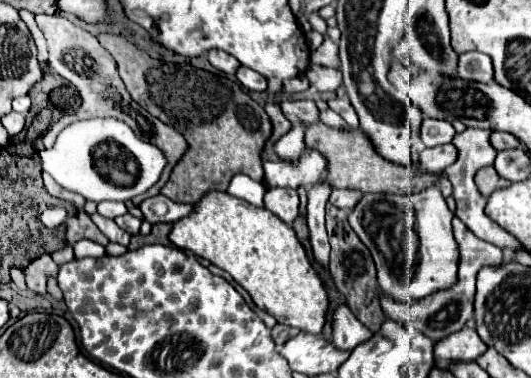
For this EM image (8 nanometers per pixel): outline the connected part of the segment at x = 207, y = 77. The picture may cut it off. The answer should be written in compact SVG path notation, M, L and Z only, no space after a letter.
M99 35L99 41L117 61L119 75L131 97L153 117L181 131L189 145L187 153L173 167L169 181L161 189L163 195L177 203L197 203L201 195L213 187L215 191L227 191L231 177L237 173L263 181L261 149L271 137L271 121L261 105L257 105L245 91L239 91L239 83L233 77L225 73L209 73L189 63L165 63L153 59L119 35Z

